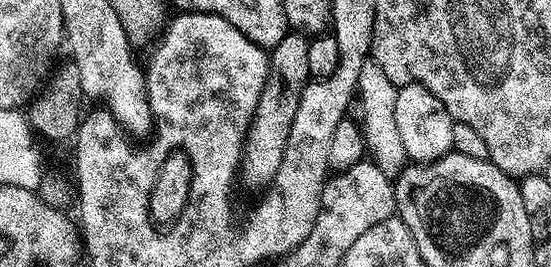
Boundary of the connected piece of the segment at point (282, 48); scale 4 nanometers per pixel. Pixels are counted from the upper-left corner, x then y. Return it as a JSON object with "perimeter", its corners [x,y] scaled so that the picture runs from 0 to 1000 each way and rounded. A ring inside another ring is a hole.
{"perimeter":[[[534,112],[490,191],[492,255],[485,270],[485,318],[470,371],[463,449],[448,498],[448,536],[441,558],[437,618],[439,663],[448,663],[456,689],[486,693],[497,678],[503,637],[514,603],[514,566],[521,554],[532,442],[546,382],[550,330],[564,300],[561,277],[561,142],[548,120]]]}

